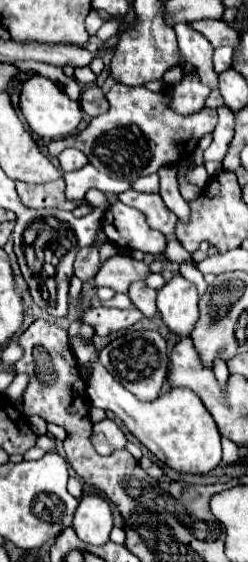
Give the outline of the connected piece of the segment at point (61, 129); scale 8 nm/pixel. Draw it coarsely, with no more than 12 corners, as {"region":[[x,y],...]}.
{"region":[[34,75],[22,85],[20,109],[30,129],[68,137],[82,107],[54,81]]}

